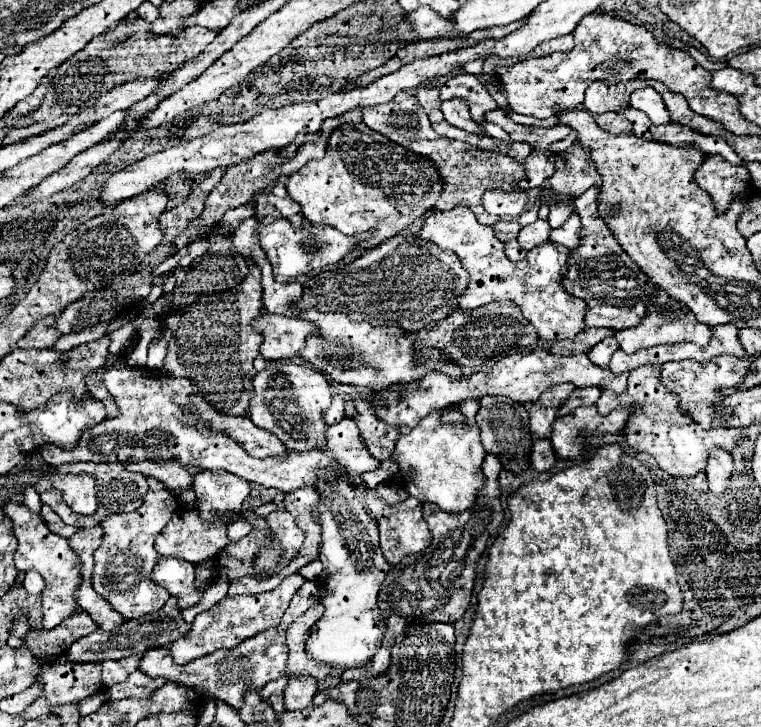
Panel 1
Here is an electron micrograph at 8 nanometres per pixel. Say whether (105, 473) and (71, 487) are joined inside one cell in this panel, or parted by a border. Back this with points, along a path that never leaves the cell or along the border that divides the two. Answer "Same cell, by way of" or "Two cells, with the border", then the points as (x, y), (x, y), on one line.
Two cells, with the border (50, 469), (51, 472), (60, 475), (89, 475), (93, 480), (95, 480), (95, 492), (97, 499), (97, 509), (95, 510), (95, 513)

